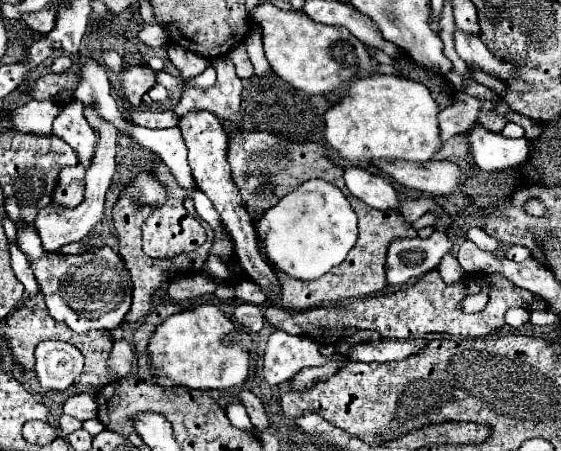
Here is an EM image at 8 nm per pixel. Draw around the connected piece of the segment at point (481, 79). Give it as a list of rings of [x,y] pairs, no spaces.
[[[467,67],[467,70],[470,76],[478,83],[490,88],[493,91],[496,91],[499,94],[505,93],[505,84],[503,84],[498,79],[493,78],[492,76],[478,70],[473,70],[471,67]]]

